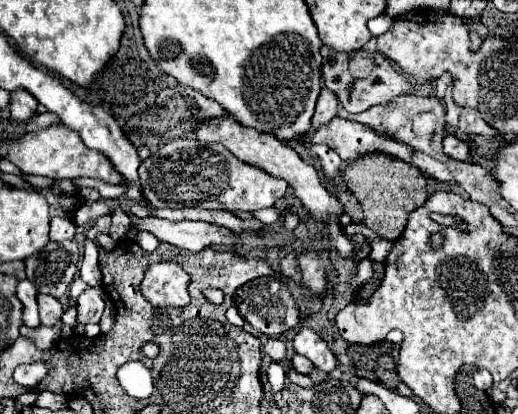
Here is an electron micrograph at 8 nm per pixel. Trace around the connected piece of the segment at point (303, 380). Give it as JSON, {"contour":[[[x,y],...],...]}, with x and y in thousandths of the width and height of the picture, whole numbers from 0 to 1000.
{"contour":[[[562,884],[560,896],[556,901],[556,915],[562,915],[560,920],[566,928],[573,928],[589,937],[606,935],[610,930],[610,925],[604,923],[595,906],[585,906],[581,901],[571,899]]]}

